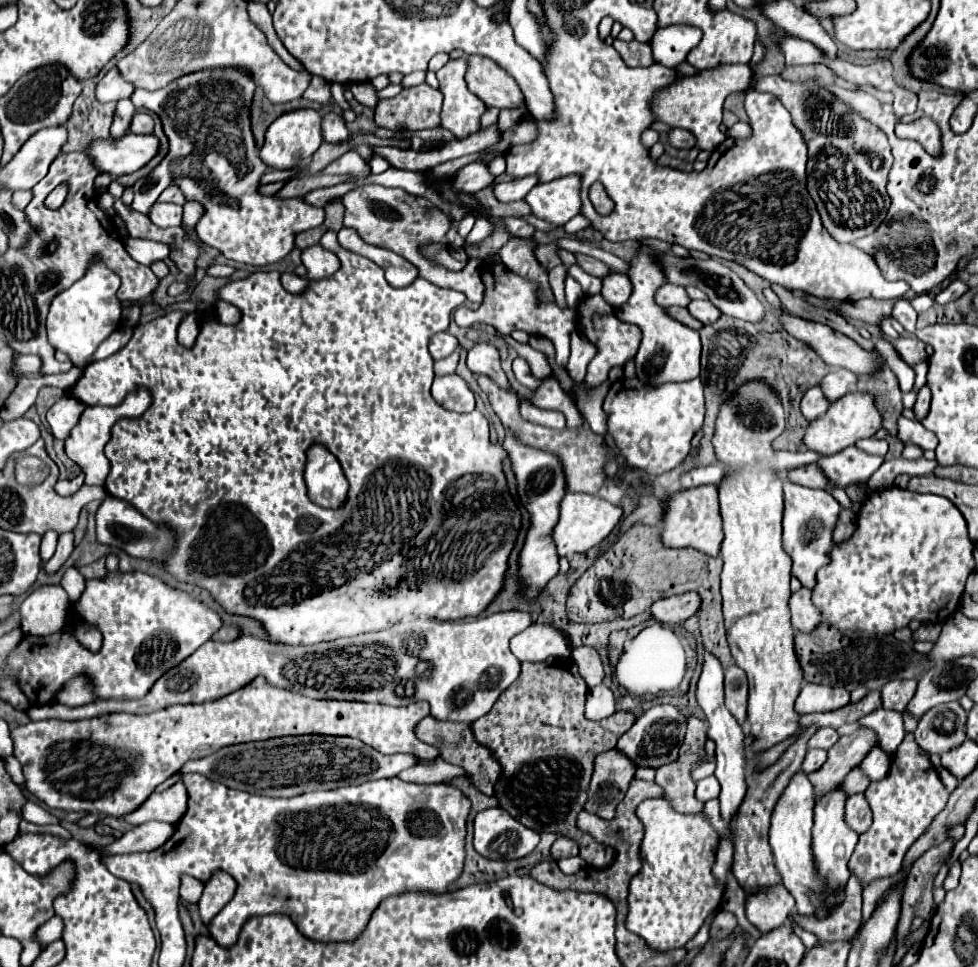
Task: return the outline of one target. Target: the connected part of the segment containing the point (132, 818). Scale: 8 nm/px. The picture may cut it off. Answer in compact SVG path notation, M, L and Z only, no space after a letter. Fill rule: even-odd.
M179 781L163 793L149 795L149 799L141 807L137 807L137 811L125 815L124 820L133 826L153 819L175 825L185 815L185 811L187 811L187 791Z

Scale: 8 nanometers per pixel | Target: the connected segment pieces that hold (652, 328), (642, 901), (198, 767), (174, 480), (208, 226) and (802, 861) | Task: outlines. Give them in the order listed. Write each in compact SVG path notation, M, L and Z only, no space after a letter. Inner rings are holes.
M645 249L639 251L639 255L631 261L629 279L633 285L633 293L629 297L629 303L621 305L615 313L625 323L635 323L643 331L643 339L639 345L639 351L635 355L635 373L641 383L647 383L649 387L661 387L665 383L681 383L699 377L701 365L701 341L699 333L681 325L679 321L665 315L665 309L659 307L653 301L653 293L657 287L665 285L665 275L661 275L661 269L657 263L653 263L653 255L649 255Z
M665 797L659 799L645 799L639 803L635 815L645 827L645 837L641 843L641 869L631 877L629 883L629 913L625 919L625 927L645 939L647 947L653 951L671 951L685 947L689 939L695 937L699 927L705 923L707 915L713 913L723 899L723 883L715 879L713 875L713 865L715 865L715 849L717 849L717 839L719 835L715 829L703 819L701 813L697 815L681 815L671 809L669 801Z
M299 735L299 737L277 737L267 741L223 747L221 751L209 757L187 761L181 769L181 775L201 773L231 789L239 789L255 795L267 795L267 797L295 797L307 791L361 785L371 779L395 777L403 769L405 771L399 777L415 783L439 783L439 781L443 783L447 779L465 775L463 769L445 763L443 759L435 759L433 765L415 765L415 761L417 757L413 755L381 755L373 747L353 737Z
M325 231L323 237L321 237L321 241L319 241L319 245L323 245L323 247L329 249L329 251L333 251L333 253L339 257L341 267L339 267L339 271L337 271L335 275L331 275L331 277L325 277L325 279L319 279L319 281L311 281L311 279L309 279L305 291L301 291L301 293L289 293L289 291L285 291L285 289L281 287L281 283L279 283L279 271L257 271L257 273L253 273L253 275L249 275L249 277L245 277L245 279L237 279L237 281L227 283L227 285L219 291L219 299L225 299L225 301L229 301L229 303L233 303L235 307L241 309L241 321L239 321L237 325L223 325L223 323L219 323L213 315L209 315L209 317L203 319L203 327L201 327L201 331L199 331L197 343L195 343L191 349L185 349L183 345L177 343L177 325L179 325L179 321L183 319L183 313L169 313L169 315L159 317L159 319L155 319L155 321L151 321L151 323L147 323L147 325L135 327L135 333L133 333L131 341L129 341L123 349L119 349L117 353L113 353L111 357L107 357L107 359L103 359L103 361L93 361L93 363L89 363L89 365L85 367L85 371L83 371L81 379L77 381L77 385L67 393L67 395L71 395L71 397L83 401L85 405L111 405L111 407L117 407L117 405L121 405L121 403L125 401L125 397L127 397L129 393L133 393L133 391L137 391L137 389L141 389L141 387L145 387L145 389L149 391L149 395L151 395L151 405L149 405L149 409L147 409L143 415L139 415L139 417L123 417L123 419L119 419L119 421L113 425L113 429L111 429L111 439L109 439L109 443L105 445L105 457L107 457L109 463L111 463L111 469L109 469L109 475L107 475L107 481L105 481L105 489L107 489L113 497L119 497L119 499L129 501L129 503L131 503L133 507L137 507L137 511L141 511L149 521L153 521L153 523L157 523L157 525L167 525L169 531L171 531L173 535L177 535L177 539L175 539L177 543L171 545L171 551L173 551L173 553L167 555L169 559L165 559L163 563L157 561L157 559L149 559L151 563L161 565L167 573L171 573L171 575L173 575L177 581L181 581L181 583L191 583L191 585L197 585L197 587L201 587L201 589L207 589L207 591L213 595L213 599L215 599L229 615L243 615L243 617L251 617L251 619L259 621L259 623L263 625L263 629L265 629L265 633L267 633L267 637L269 637L271 643L277 643L277 645L293 645L293 647L297 647L297 645L321 643L321 641L335 641L335 639L339 639L339 637L355 637L355 635L361 635L361 633L371 633L371 631L389 629L389 627L393 627L395 623L399 623L405 615L415 615L415 617L425 615L425 617L441 619L441 621L455 621L455 619L463 619L463 617L475 617L475 615L479 615L479 613L493 601L493 597L499 593L499 589L501 589L501 585L503 585L503 575L505 575L505 571L507 571L507 557L509 557L509 553L511 553L511 549L513 549L513 545L515 545L517 529L519 529L519 525L521 525L521 515L519 515L519 511L517 511L517 507L515 507L511 495L507 493L505 475L503 475L503 471L501 471L501 459L507 457L507 455L505 455L505 449L503 449L499 443L497 443L497 445L491 445L491 439L489 439L489 423L487 423L487 419L485 419L479 411L471 411L471 413L447 411L447 409L443 409L441 405L435 403L435 399L431 397L431 391L429 391L429 387L431 387L431 383L433 383L433 357L431 357L431 353L429 353L429 341L431 341L431 337L433 337L435 333L441 333L441 331L445 331L445 329L449 327L451 311L453 311L455 307L463 305L467 297L465 297L461 291L435 287L431 281L421 279L421 277L417 277L417 279L415 279L411 285L407 285L407 287L395 289L395 287L391 287L391 285L385 281L383 271L381 271L379 265L375 265L373 261L369 261L369 259L365 259L365 257L361 257L361 255L355 255L355 253L351 253L351 251L345 251L345 249L337 243L337 233L335 233L335 231ZM313 443L323 443L325 447L329 447L329 451L339 459L339 463L341 463L341 467L343 467L343 473L345 473L345 477L347 477L347 481L349 481L347 499L345 499L345 503L343 503L339 509L323 509L323 507L317 507L317 505L311 503L309 497L307 497L307 489L305 489L305 481L303 481L303 469L305 469L305 451L307 451ZM399 501L409 501L409 505L407 505L407 507L405 507L405 505L401 507ZM349 515L351 515L351 519L355 519L355 517L361 515L363 521L369 519L369 517L373 517L373 523L369 523L369 561L351 561L351 559L359 559L359 555L361 555L361 531L357 529L355 523L351 523L351 535L341 535L341 537L337 537L337 533L349 523ZM351 543L355 543L355 549L357 549L359 553L357 553L357 551L355 551L355 553L349 553L349 551L353 549Z
M199 71L175 79L173 83L157 91L135 89L131 95L133 105L151 109L161 117L165 135L169 137L169 155L149 177L139 179L133 185L135 199L131 207L139 213L147 213L163 189L167 189L169 185L177 185L185 193L185 199L197 199L205 205L205 215L195 227L203 243L215 247L229 261L251 267L265 267L281 261L293 249L293 239L297 233L323 225L325 213L321 207L303 203L301 197L277 199L277 197L263 197L257 193L259 177L265 173L267 167L261 163L257 155L249 127L249 103L253 91L255 91L253 83L249 83L249 79L241 75L241 71Z
M795 773L789 779L789 785L783 789L783 793L779 795L773 815L771 815L771 829L769 829L769 843L775 855L775 867L781 875L781 881L785 885L787 891L791 891L791 895L797 901L797 913L801 915L813 915L813 907L809 905L805 893L811 889L811 885L819 887L823 885L823 881L815 875L815 865L813 865L813 855L811 855L811 827L813 827L813 789L811 783L807 779L805 773Z

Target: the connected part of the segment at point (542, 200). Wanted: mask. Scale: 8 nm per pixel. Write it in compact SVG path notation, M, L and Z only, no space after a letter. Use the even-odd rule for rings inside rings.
M571 175L555 179L553 183L537 185L529 191L525 203L531 207L535 217L553 225L565 225L581 209L579 179L577 175Z

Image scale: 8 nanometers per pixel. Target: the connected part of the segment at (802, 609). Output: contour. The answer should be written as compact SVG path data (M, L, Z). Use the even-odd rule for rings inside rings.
M801 587L791 595L789 611L791 611L791 623L797 631L813 631L813 627L821 621L819 611L811 603L811 591L807 587Z

